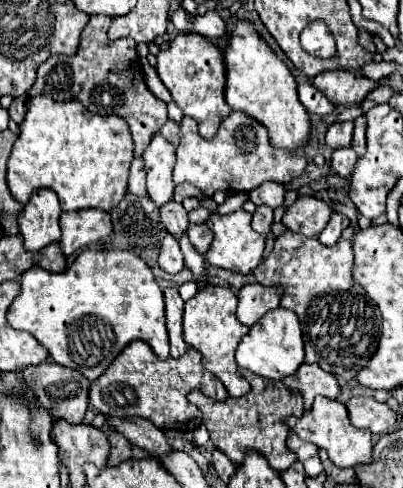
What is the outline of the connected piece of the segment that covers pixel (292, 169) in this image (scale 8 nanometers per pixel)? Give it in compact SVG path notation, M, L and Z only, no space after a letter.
M230 113L218 135L210 141L204 141L198 133L198 125L192 117L184 117L180 123L180 145L176 149L176 167L174 167L174 183L180 185L184 181L196 185L206 195L214 195L218 189L222 191L252 191L266 181L288 183L294 177L302 175L306 169L304 151L278 151L268 143L268 131L250 115Z

